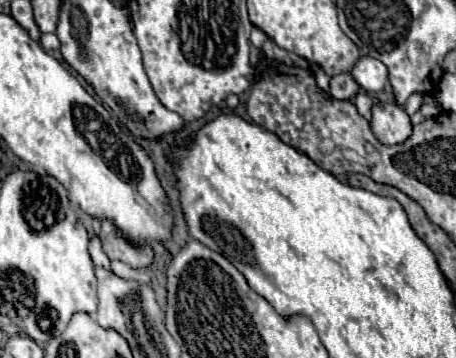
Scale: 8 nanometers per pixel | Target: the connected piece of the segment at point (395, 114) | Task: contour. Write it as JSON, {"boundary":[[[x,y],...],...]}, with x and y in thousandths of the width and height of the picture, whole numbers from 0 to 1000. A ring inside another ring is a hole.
{"boundary":[[[822,291],[814,358],[836,402],[879,402],[901,380],[901,335],[871,291]]]}

